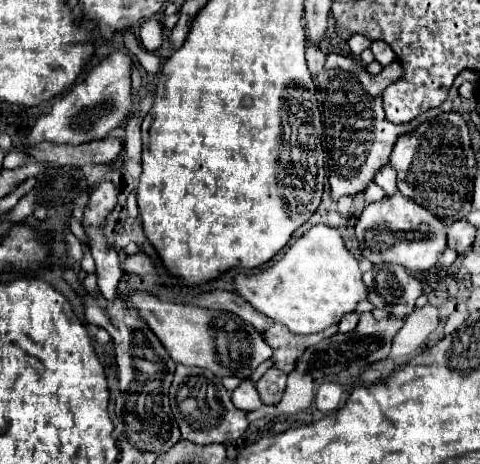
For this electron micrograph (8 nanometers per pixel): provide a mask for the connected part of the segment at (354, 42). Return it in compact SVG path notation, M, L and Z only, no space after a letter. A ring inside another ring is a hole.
M352 34L352 36L348 38L348 46L350 46L350 50L352 50L354 56L360 56L362 50L370 48L370 44L372 44L372 42L370 42L366 36L362 36L362 34Z

